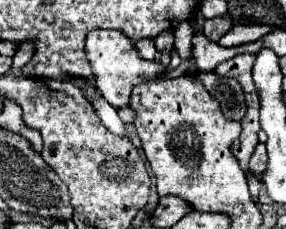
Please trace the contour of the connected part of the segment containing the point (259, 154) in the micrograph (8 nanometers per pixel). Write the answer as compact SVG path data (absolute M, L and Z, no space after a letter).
M258 143L256 149L254 149L254 153L252 153L252 157L250 157L250 165L248 165L248 169L254 171L254 173L260 177L260 173L266 171L266 165L268 165L266 145L264 145L264 143Z

